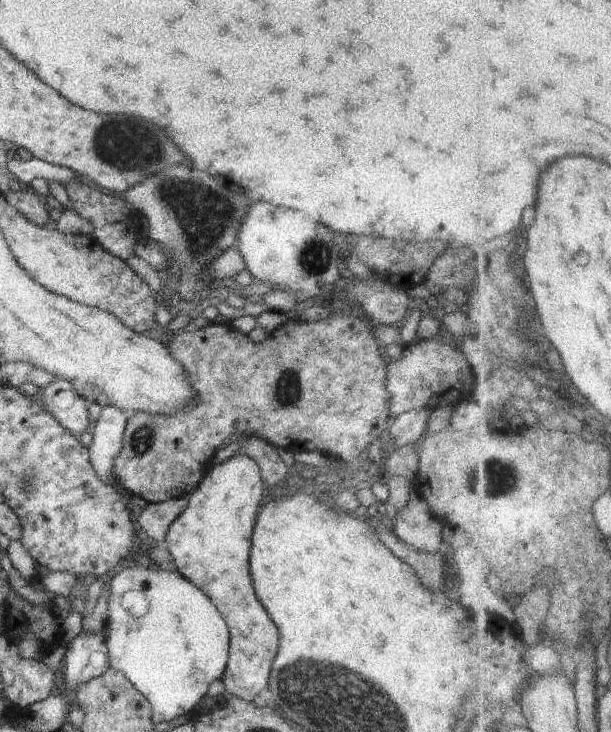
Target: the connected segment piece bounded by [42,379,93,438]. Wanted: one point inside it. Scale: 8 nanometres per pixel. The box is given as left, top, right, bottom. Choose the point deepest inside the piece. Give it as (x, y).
(64, 403)

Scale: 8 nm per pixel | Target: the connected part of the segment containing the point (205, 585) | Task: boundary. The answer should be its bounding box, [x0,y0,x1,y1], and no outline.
[166,452,278,703]

